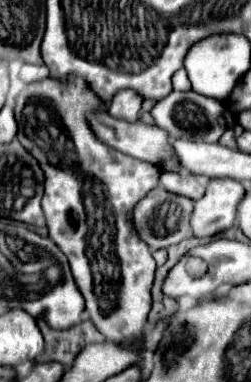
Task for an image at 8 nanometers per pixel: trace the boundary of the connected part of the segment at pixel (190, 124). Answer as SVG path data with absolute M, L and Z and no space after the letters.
M173 91L151 109L151 115L153 115L155 123L161 129L165 129L173 139L217 143L227 127L223 111L225 111L223 101L213 101L213 97L205 97L205 95L199 95L195 91L185 91L185 93Z

